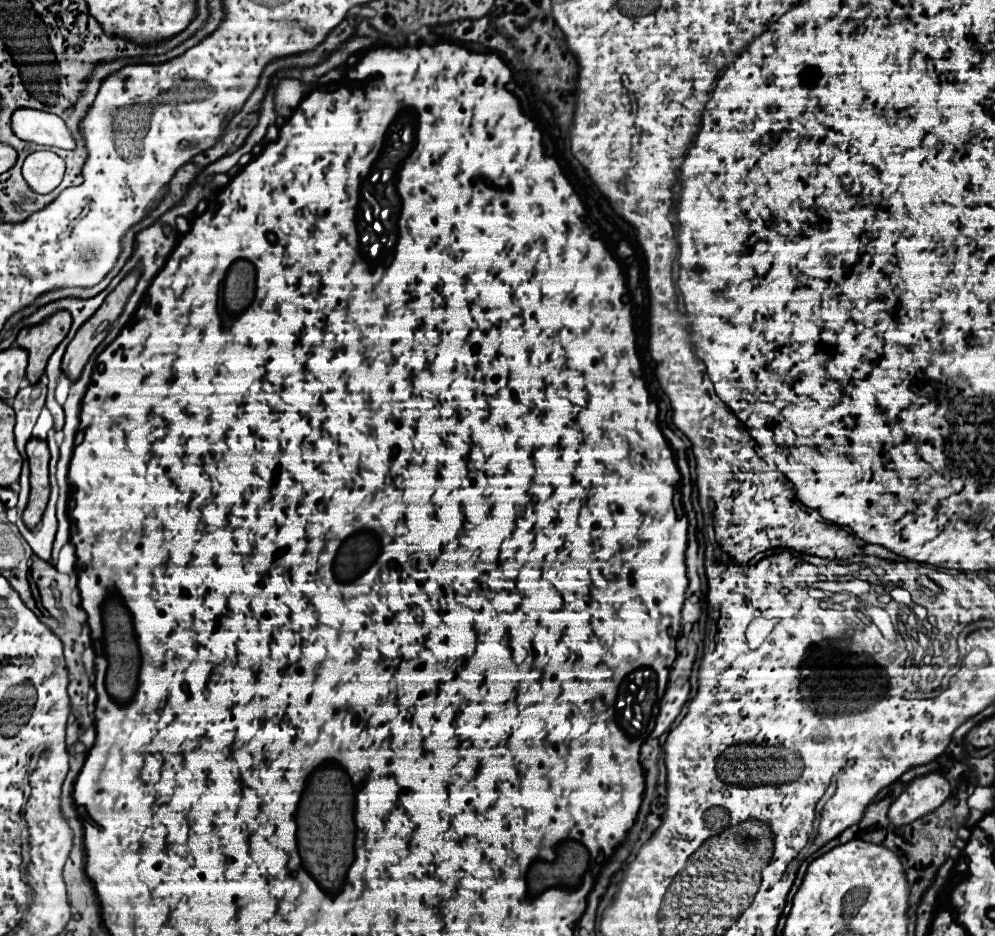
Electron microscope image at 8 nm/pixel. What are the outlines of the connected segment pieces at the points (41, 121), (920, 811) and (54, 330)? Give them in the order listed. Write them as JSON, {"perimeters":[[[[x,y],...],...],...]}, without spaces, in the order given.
{"perimeters":[[[[21,108],[15,110],[11,124],[13,124],[13,132],[25,142],[75,150],[75,140],[69,128],[55,114]]],[[[933,772],[915,778],[905,788],[905,792],[891,804],[891,822],[895,826],[903,826],[937,810],[947,800],[949,792],[951,792],[949,782],[941,774]]],[[[57,312],[51,318],[43,320],[37,326],[21,330],[17,336],[17,346],[27,350],[29,364],[27,364],[27,380],[29,384],[37,384],[41,374],[45,372],[49,356],[61,344],[71,328],[69,312]]]]}

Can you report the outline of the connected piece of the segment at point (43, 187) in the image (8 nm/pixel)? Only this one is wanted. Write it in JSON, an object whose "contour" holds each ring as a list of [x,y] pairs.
{"contour":[[[33,152],[23,164],[23,178],[37,194],[49,194],[55,190],[65,172],[65,162],[53,152]]]}

